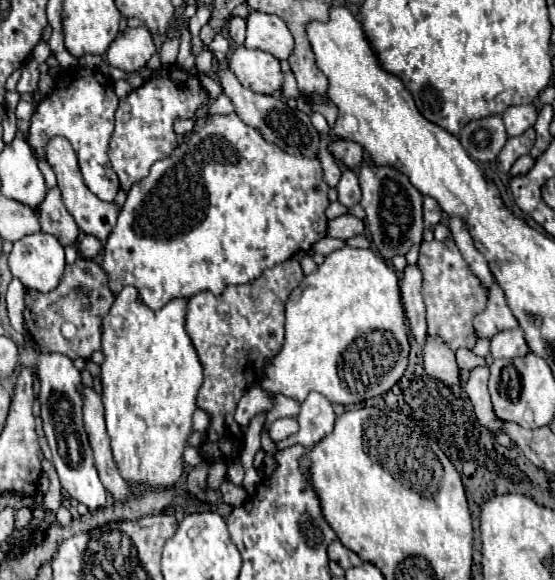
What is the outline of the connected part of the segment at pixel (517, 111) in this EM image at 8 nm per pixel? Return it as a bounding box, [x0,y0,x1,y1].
[502,104,538,136]

